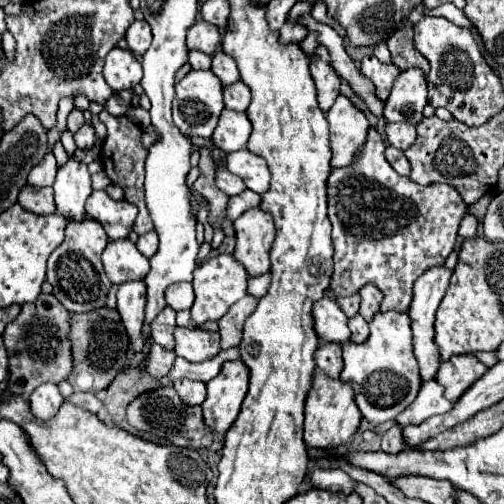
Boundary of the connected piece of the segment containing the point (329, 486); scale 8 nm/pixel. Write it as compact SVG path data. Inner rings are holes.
M314 468L310 476L312 488L318 490L328 490L328 492L342 492L342 494L352 494L356 482L344 472L344 470L318 470Z

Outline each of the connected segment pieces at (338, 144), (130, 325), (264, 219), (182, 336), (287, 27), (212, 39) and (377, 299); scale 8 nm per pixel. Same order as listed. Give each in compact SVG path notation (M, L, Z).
M338 96L334 106L326 112L330 122L330 144L332 144L332 168L352 166L366 144L368 120L354 108L346 96Z
M128 282L118 288L118 312L120 320L130 336L130 346L136 352L144 350L144 306L146 306L146 284L144 282Z
M250 208L234 222L236 230L236 250L234 258L240 262L250 278L266 274L268 268L268 254L276 236L274 220L270 214L262 212L260 208Z
M176 328L174 330L174 352L188 362L202 362L218 354L218 332L204 332L198 328Z
M286 22L278 34L280 44L300 44L302 38L306 38L306 30L302 30L302 26L294 26L294 22Z
M198 20L188 30L186 46L188 46L188 50L200 50L206 54L214 54L216 48L220 46L220 38L222 38L222 34L216 26L210 26L208 22Z
M364 286L360 290L362 302L360 302L360 316L366 318L366 322L370 322L374 318L374 314L380 310L380 302L382 302L382 292L376 286Z

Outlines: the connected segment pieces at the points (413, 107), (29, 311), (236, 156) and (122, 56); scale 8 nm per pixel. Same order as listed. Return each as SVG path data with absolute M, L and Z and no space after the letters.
M406 70L396 78L390 96L384 102L382 116L386 118L386 122L408 122L416 126L424 118L422 110L426 104L428 94L422 72Z
M40 294L36 302L22 306L18 318L6 326L2 338L10 360L10 382L8 390L12 394L30 394L36 386L44 382L62 382L70 374L70 312L54 298L54 294Z
M238 150L226 156L226 168L232 174L238 174L244 184L256 194L264 194L270 188L270 170L264 158L250 154L248 150Z
M114 48L106 56L104 78L114 92L130 90L142 80L142 66L130 50Z

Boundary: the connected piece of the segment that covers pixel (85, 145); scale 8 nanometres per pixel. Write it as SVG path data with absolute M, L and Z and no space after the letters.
M84 124L76 134L74 134L74 142L78 150L90 150L94 146L94 128L90 124Z

